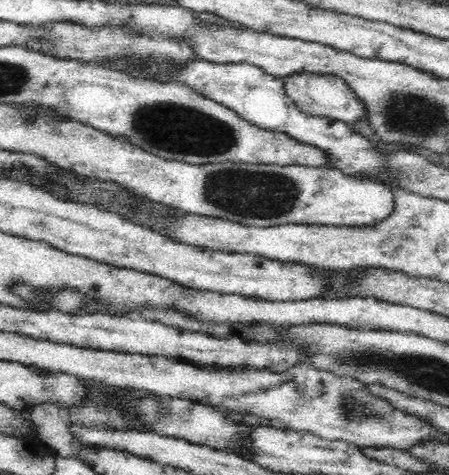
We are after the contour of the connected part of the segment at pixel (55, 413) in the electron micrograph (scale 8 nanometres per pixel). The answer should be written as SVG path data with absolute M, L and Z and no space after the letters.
M44 401L28 410L29 417L37 423L42 443L54 451L56 456L76 458L73 434L69 428L66 410L51 401Z

